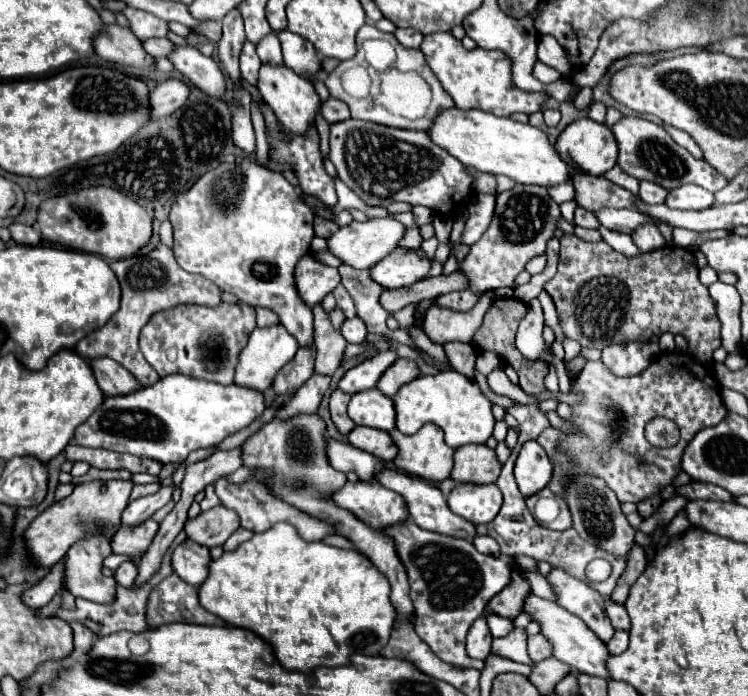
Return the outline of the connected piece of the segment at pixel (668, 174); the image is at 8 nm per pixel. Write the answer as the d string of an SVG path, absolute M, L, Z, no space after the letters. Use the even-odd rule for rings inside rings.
M623 116L623 120L619 120L611 130L619 144L617 164L623 168L623 172L635 176L637 180L651 180L667 190L683 184L697 184L709 192L717 192L727 184L727 180L705 160L693 158L683 146L679 146L661 124L649 122L639 116Z

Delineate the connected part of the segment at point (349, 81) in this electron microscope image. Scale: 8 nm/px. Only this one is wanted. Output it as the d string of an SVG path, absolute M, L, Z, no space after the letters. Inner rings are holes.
M369 24L357 32L356 46L355 56L347 62L341 62L325 80L331 96L347 102L351 118L391 128L427 131L439 112L455 108L455 102L431 72L419 48L403 48L393 34L381 32ZM374 51L382 55L382 62L369 62L368 55Z

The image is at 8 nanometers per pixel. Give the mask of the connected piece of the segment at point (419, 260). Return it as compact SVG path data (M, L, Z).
M395 248L389 256L371 268L371 278L385 288L411 286L427 276L431 262L433 260L427 258L421 250Z

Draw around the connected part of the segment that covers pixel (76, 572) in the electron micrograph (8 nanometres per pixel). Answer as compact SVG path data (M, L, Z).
M87 536L69 548L65 582L73 596L97 604L111 604L111 600L115 600L117 582L101 574L101 562L109 554L109 540L103 536Z

